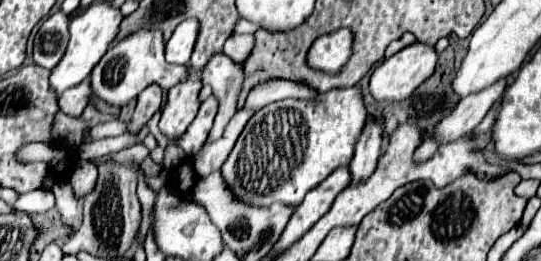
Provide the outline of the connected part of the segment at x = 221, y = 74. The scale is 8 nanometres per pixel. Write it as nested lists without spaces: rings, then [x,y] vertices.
[[[216,54],[208,62],[208,66],[204,68],[202,82],[210,84],[214,88],[214,96],[220,102],[218,116],[216,116],[212,132],[210,132],[208,140],[206,140],[206,142],[212,142],[212,140],[222,136],[228,120],[236,112],[236,98],[238,98],[238,92],[240,92],[242,82],[244,82],[244,66],[242,64],[234,64],[224,54]]]

